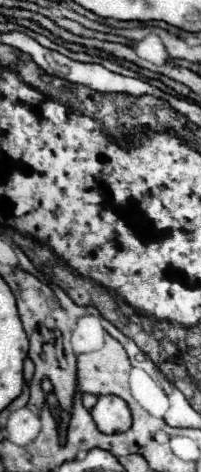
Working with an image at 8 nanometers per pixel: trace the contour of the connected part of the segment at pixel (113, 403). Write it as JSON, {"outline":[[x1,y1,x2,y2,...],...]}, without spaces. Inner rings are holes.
{"outline":[[100,396,92,408,92,418,104,434,126,432,132,426,132,416,128,404,118,396]]}

